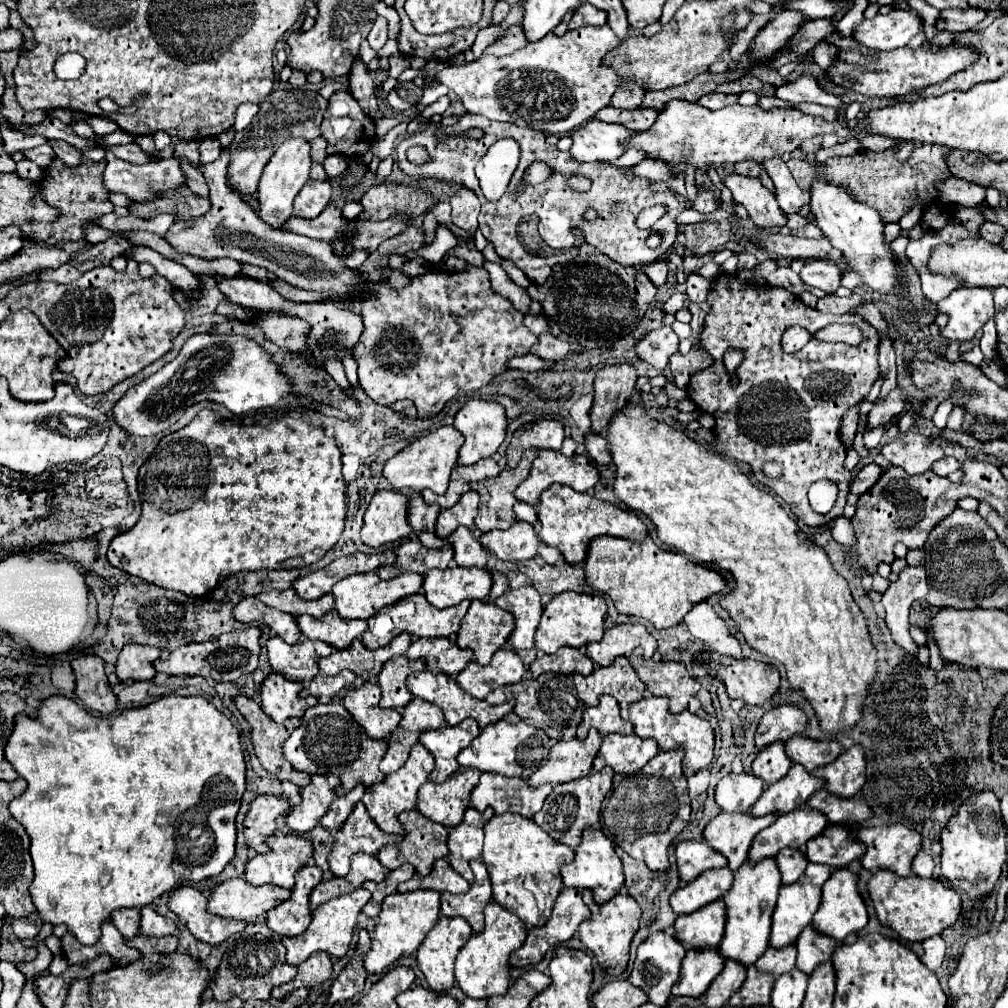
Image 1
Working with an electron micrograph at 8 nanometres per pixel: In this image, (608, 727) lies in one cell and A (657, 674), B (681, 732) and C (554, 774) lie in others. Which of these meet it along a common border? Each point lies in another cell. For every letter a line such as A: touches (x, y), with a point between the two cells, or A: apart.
A: apart
B: touches (626, 720)
C: touches (596, 730)

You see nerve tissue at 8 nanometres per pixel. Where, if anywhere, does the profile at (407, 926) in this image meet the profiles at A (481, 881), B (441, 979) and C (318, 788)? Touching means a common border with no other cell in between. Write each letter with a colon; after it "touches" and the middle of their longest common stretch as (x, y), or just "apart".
A: touches (440, 903)
B: touches (427, 934)
C: apart

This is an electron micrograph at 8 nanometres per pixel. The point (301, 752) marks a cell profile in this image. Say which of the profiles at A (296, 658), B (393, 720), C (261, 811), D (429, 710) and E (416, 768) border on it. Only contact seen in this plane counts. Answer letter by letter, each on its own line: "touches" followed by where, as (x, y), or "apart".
A: apart
B: touches (359, 724)
C: apart
D: touches (383, 757)
E: touches (377, 783)

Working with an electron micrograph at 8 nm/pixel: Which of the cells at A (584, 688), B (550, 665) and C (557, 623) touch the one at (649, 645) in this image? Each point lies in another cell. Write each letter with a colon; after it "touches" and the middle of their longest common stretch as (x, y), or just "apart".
A: touches (613, 661)
B: touches (589, 657)
C: touches (596, 641)

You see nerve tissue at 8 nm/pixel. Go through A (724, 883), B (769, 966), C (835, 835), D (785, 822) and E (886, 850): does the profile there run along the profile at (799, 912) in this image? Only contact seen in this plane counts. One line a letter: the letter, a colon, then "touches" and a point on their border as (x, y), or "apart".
A: apart
B: touches (781, 947)
C: touches (821, 863)
D: apart
E: apart

